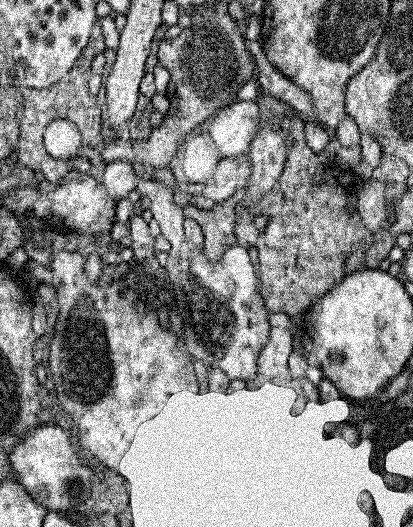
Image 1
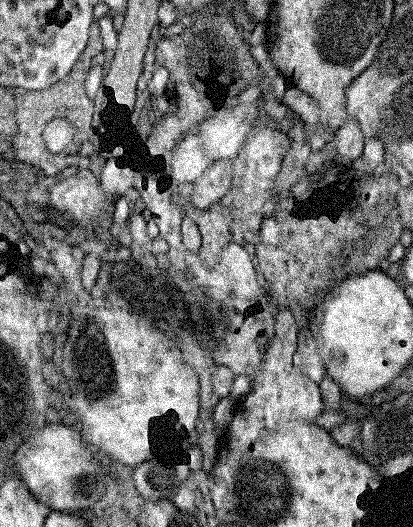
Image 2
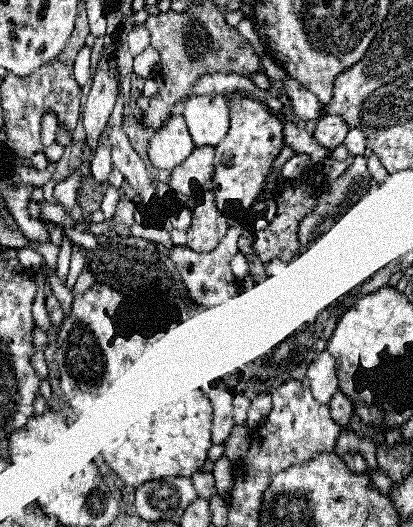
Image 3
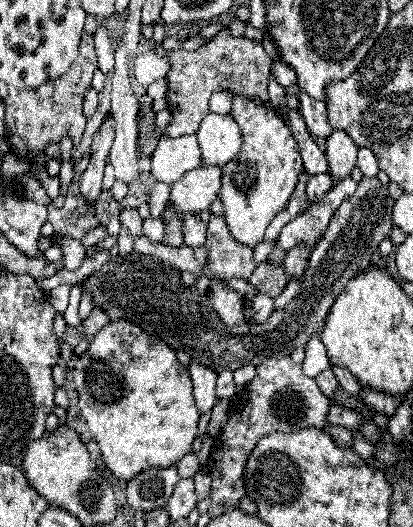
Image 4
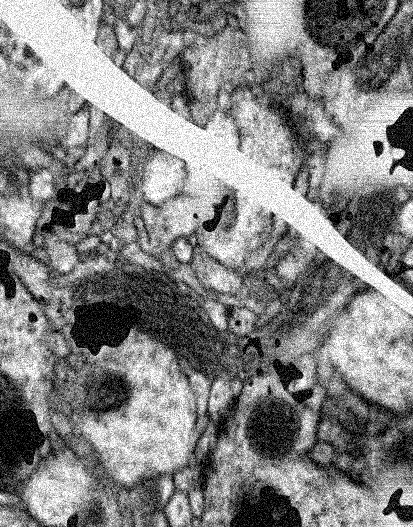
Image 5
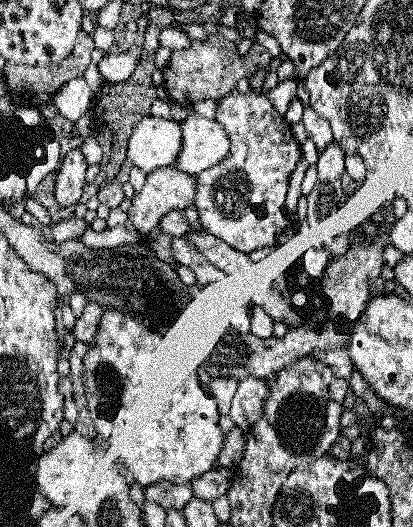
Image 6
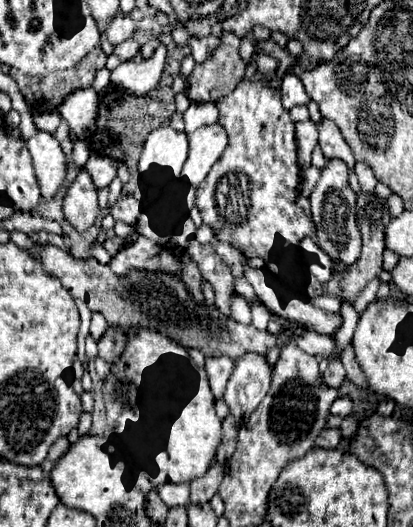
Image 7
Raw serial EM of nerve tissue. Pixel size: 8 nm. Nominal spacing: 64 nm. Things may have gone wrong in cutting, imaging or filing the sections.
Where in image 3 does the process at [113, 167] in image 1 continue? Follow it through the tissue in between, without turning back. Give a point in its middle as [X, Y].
[101, 166]

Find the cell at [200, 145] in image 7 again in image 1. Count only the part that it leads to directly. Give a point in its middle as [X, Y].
[231, 133]

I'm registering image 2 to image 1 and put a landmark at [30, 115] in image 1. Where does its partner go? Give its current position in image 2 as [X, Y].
[29, 114]

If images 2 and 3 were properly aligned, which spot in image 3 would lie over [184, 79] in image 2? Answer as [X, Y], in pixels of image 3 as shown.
[169, 56]

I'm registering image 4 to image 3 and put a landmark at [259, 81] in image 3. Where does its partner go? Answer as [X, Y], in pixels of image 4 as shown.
[270, 88]

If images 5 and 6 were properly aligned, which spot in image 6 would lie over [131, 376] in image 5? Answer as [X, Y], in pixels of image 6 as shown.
[120, 363]

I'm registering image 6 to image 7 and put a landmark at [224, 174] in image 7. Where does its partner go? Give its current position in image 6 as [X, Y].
[222, 176]

